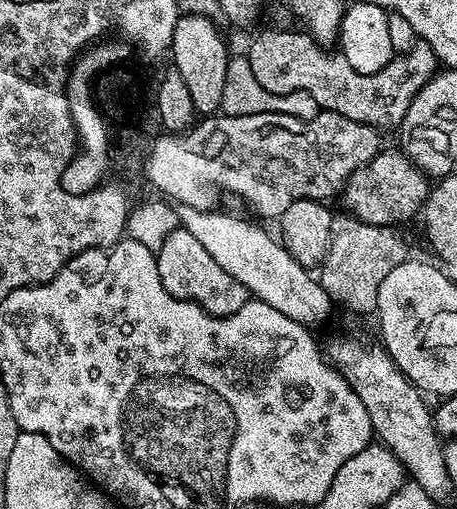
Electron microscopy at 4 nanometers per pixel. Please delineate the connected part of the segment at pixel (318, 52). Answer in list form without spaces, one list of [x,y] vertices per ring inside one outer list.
[[[265,30],[249,46],[247,57],[251,71],[263,88],[277,94],[293,92],[307,92],[315,100],[315,104],[331,112],[339,112],[339,116],[347,116],[347,120],[355,120],[359,124],[373,126],[378,132],[386,132],[400,127],[403,116],[411,108],[411,100],[428,82],[435,77],[439,70],[439,63],[435,52],[424,44],[411,48],[411,52],[398,54],[379,72],[360,74],[345,63],[345,57],[339,52],[330,52],[319,45],[308,32],[296,34],[293,30]]]

